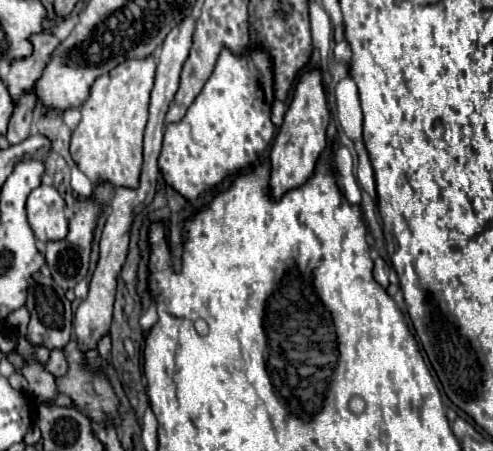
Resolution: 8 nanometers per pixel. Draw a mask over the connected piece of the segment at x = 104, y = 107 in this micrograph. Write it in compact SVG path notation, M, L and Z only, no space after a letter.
M150 54L142 60L124 60L108 74L94 80L90 94L82 104L82 120L72 132L70 142L70 152L76 166L90 178L94 186L106 180L114 186L138 186L142 166L142 136L148 122L154 72L156 60Z

